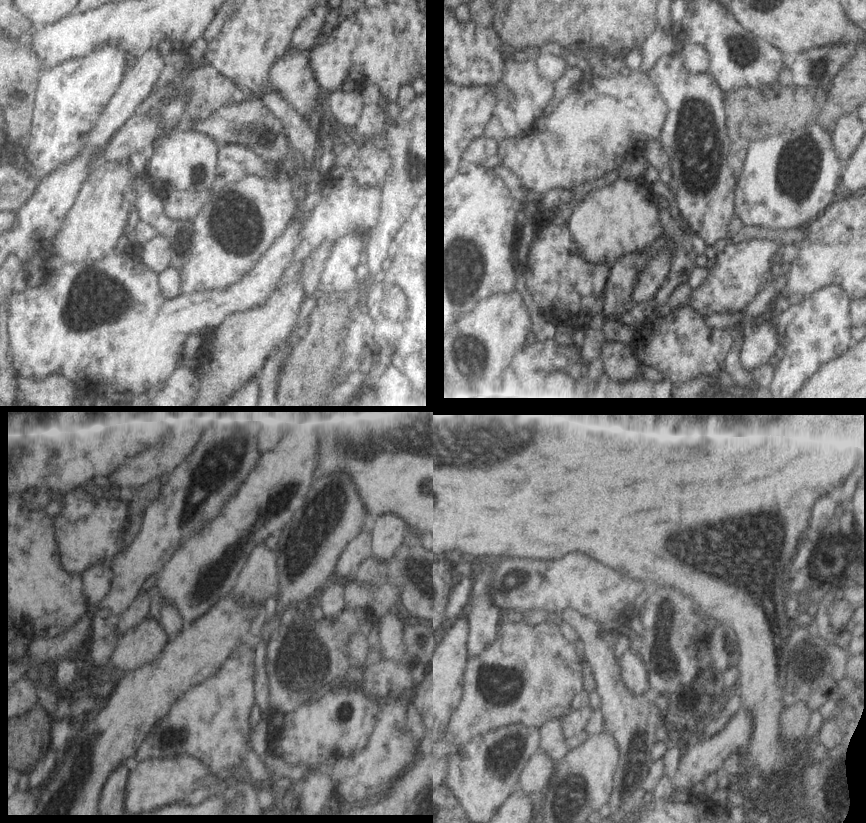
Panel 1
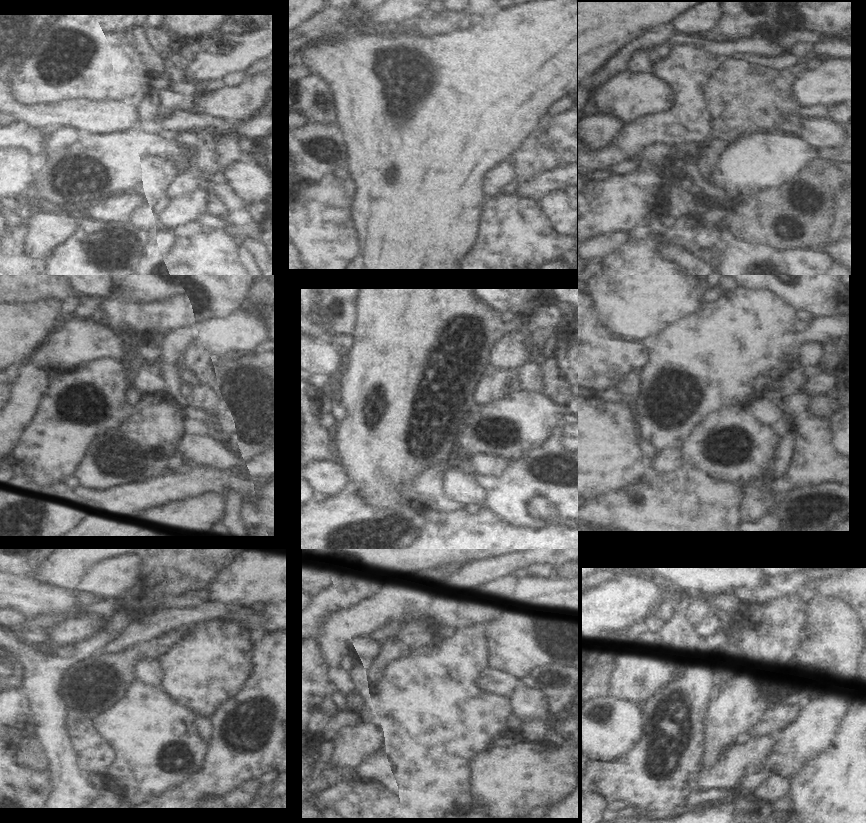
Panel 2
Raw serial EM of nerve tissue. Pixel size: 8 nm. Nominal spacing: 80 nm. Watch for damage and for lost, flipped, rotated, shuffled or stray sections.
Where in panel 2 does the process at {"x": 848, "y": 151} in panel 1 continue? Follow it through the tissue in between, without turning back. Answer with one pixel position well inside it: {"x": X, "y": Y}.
{"x": 820, "y": 132}

